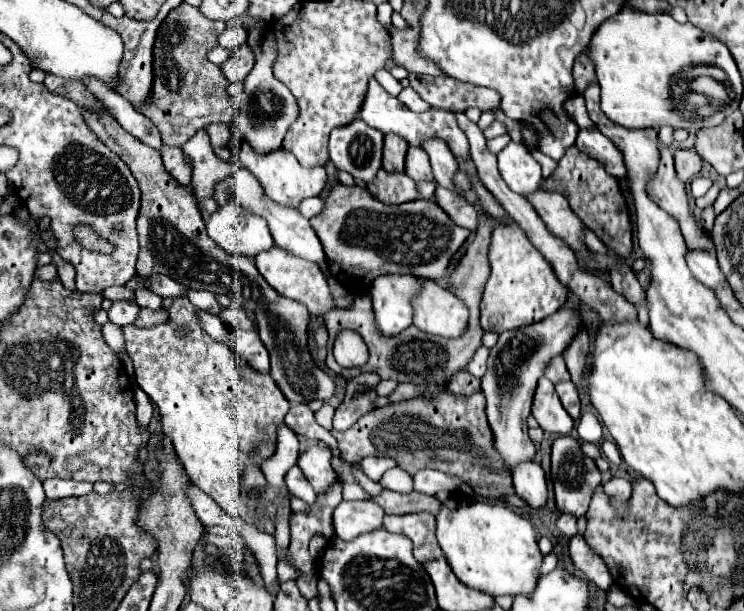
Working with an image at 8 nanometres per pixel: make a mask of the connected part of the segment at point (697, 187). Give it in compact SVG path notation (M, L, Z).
M697 176L693 182L691 182L691 194L695 196L695 198L699 198L699 196L703 196L709 188L711 188L711 178L703 178L703 176Z

